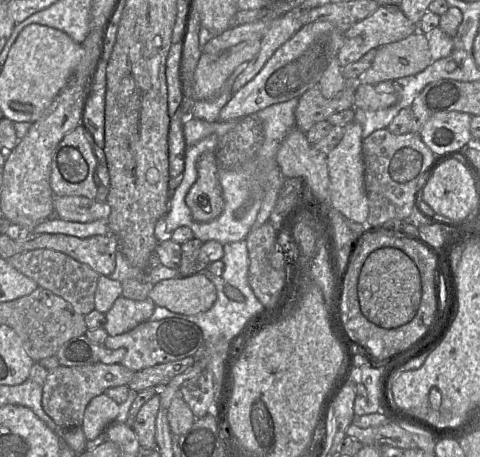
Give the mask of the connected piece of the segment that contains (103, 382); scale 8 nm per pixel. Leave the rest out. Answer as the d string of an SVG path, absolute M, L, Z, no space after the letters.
M95 363L80 367L59 365L48 370L43 384L42 407L54 423L61 429L82 427L85 410L89 402L106 392L109 388L127 385L133 379L135 371L122 364Z

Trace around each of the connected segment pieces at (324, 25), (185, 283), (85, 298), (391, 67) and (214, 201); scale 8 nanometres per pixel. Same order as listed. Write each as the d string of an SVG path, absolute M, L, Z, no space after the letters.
M316 21L302 26L286 43L276 50L261 71L221 109L219 121L239 121L279 103L299 98L309 89L318 86L326 67L336 58L343 44L344 33L328 21Z
M202 273L164 279L154 284L148 293L156 306L183 315L206 312L215 303L215 285Z
M51 249L30 250L10 257L7 261L23 275L34 280L38 286L70 303L83 316L95 309L95 292L100 275L88 265Z
M421 31L377 48L371 66L359 81L371 85L415 75L433 62L428 39Z
M203 153L196 162L196 168L198 177L188 191L185 202L194 221L209 222L219 217L224 209L215 153Z

